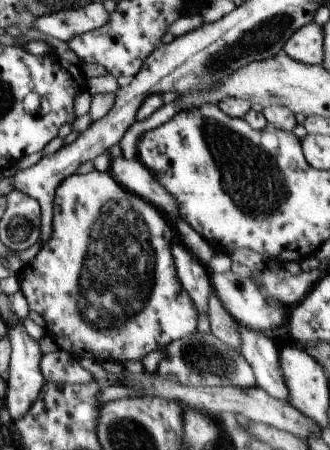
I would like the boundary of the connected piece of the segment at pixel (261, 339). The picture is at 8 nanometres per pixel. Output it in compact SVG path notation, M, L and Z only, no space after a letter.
M239 325L240 352L253 369L257 386L276 401L290 404L281 369L279 349L269 334L250 331Z

